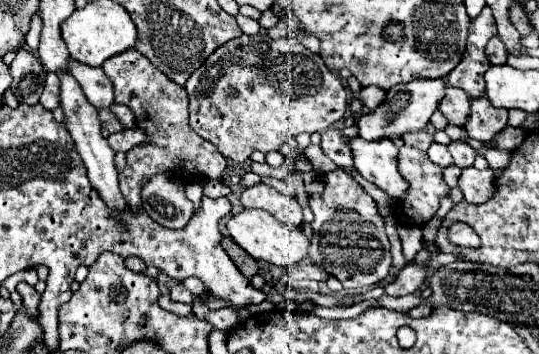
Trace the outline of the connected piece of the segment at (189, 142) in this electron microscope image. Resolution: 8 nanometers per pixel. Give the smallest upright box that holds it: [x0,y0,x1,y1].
[102,49,226,211]

